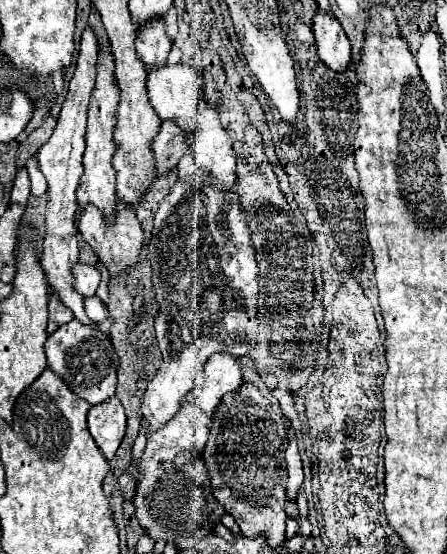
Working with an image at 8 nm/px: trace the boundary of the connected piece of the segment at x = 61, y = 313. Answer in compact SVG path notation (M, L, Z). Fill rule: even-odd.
M51 292L51 296L49 296L49 326L47 326L47 332L53 334L59 326L67 324L69 320L73 320L71 310L67 310L67 306L63 306L59 302L59 298L55 298L55 294Z

